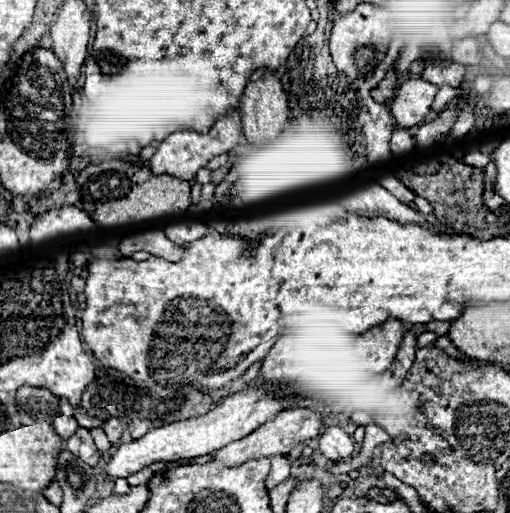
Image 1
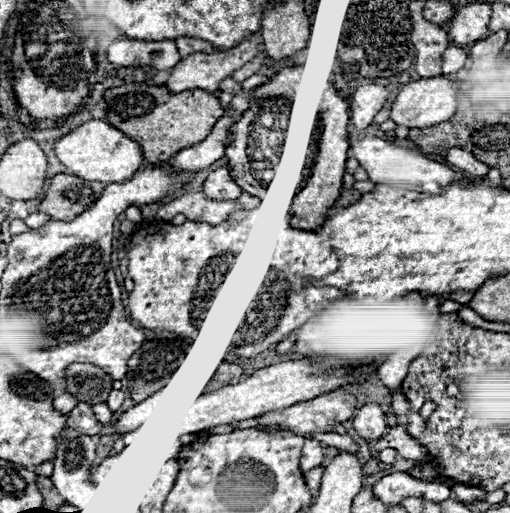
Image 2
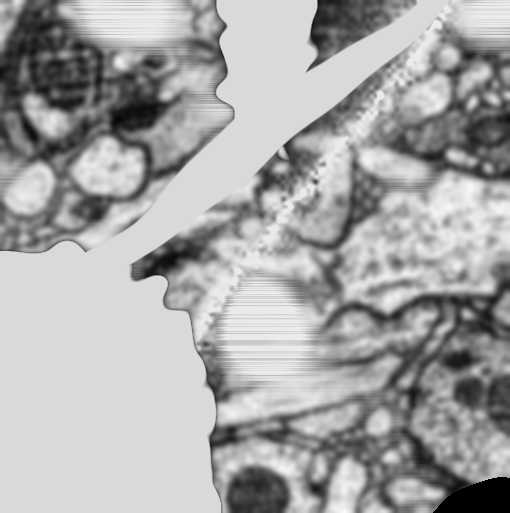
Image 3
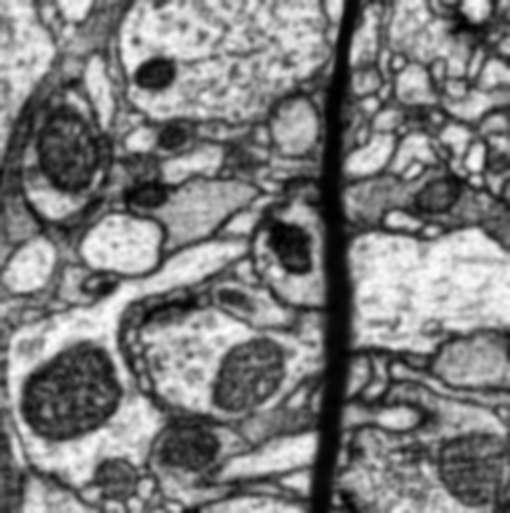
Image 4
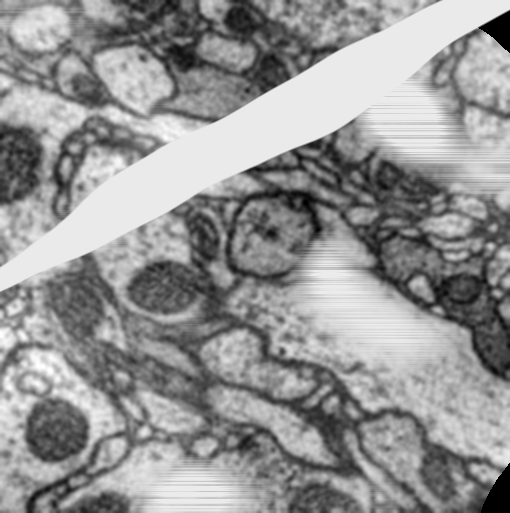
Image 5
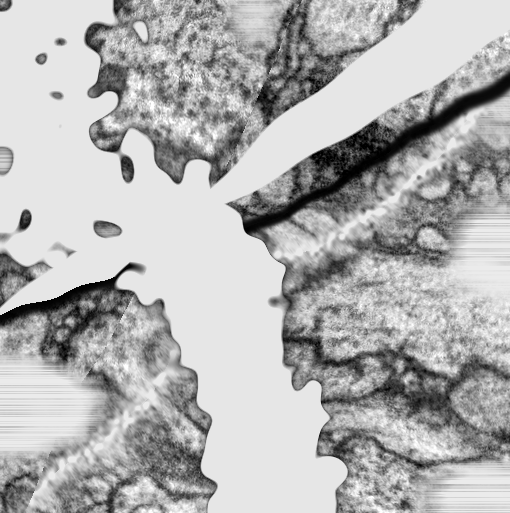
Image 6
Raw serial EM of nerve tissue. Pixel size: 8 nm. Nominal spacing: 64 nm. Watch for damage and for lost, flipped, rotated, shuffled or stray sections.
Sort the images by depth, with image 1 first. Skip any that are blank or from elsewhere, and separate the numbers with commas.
1, 2, 3, 4, 5, 6

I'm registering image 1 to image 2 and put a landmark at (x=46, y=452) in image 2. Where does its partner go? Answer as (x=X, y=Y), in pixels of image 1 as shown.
(x=52, y=481)

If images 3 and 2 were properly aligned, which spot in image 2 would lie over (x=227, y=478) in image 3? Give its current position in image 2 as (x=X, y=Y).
(x=217, y=468)

